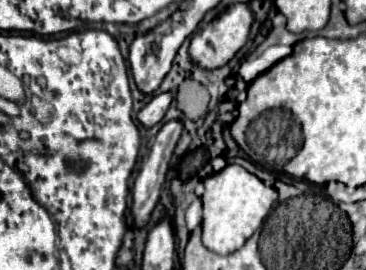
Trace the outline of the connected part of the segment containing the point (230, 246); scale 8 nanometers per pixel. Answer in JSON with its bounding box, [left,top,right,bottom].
[201,164,278,254]

